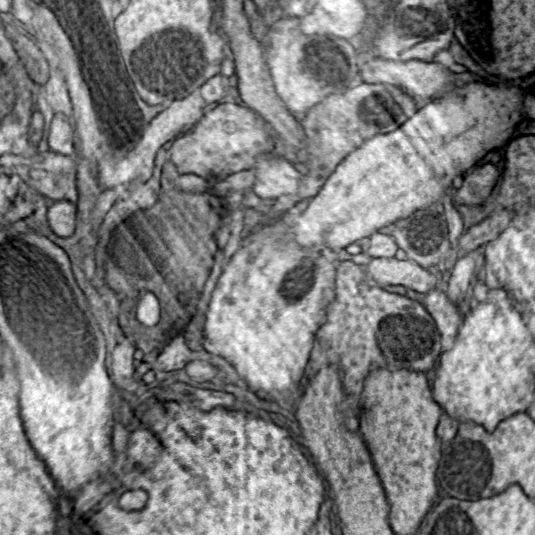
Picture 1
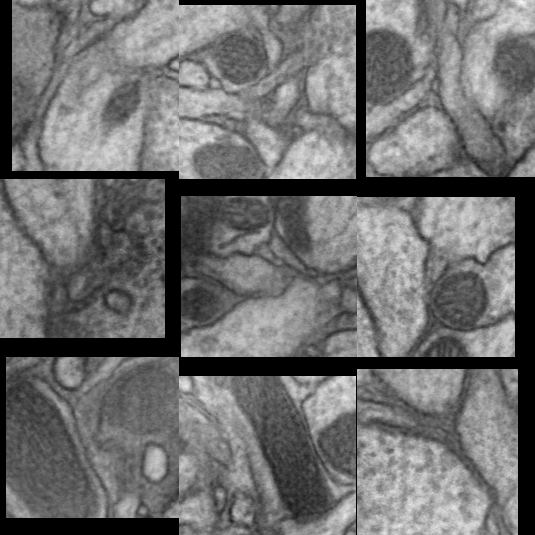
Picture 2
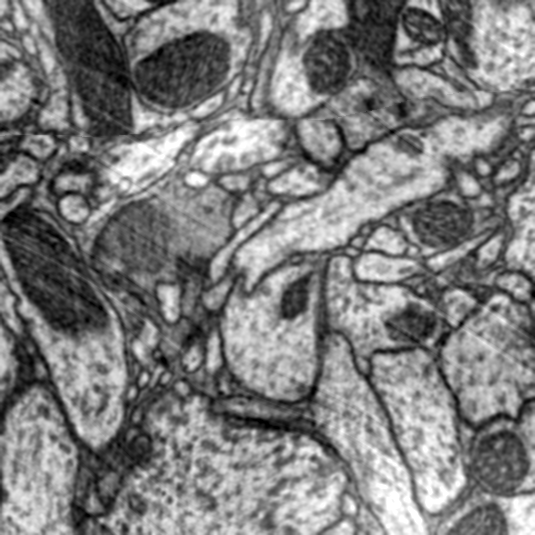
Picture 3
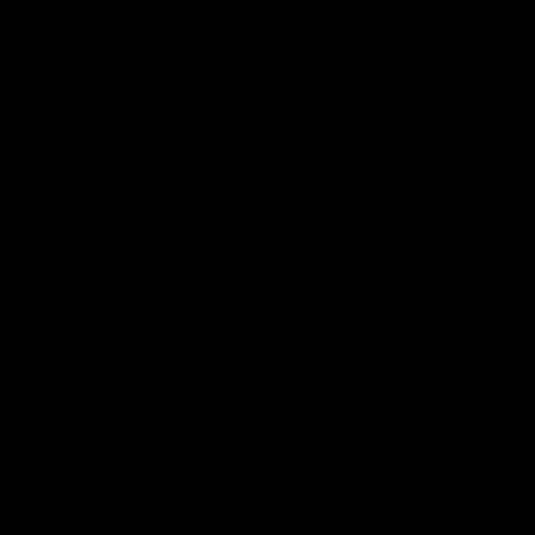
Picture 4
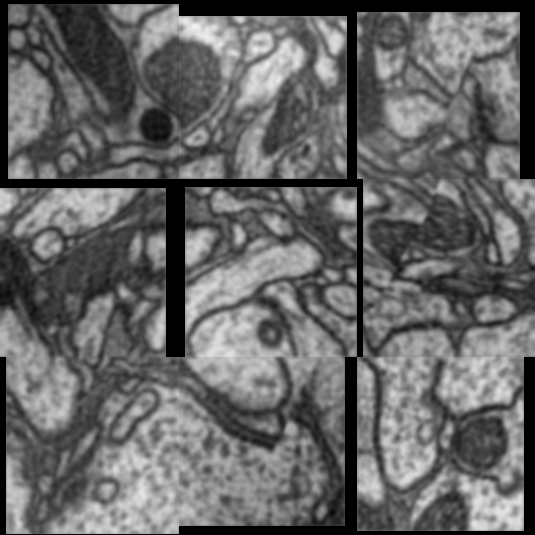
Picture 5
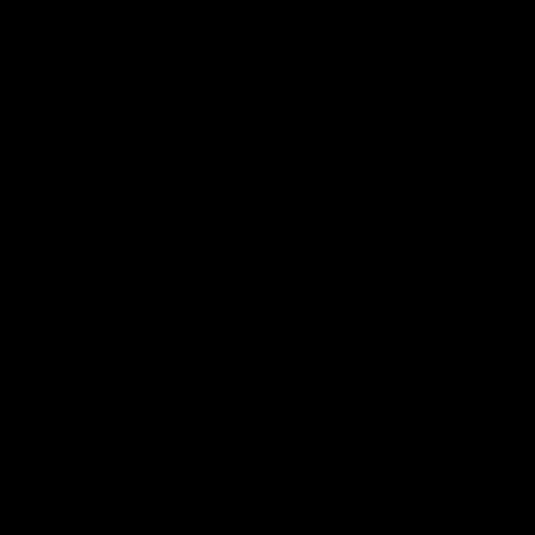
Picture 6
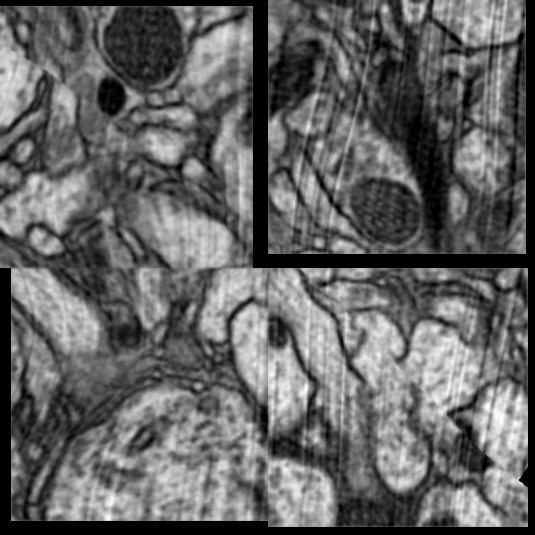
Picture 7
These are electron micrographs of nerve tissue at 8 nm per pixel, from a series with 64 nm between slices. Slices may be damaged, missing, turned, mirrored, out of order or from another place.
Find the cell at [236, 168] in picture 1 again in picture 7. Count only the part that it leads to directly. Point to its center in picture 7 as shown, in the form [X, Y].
[165, 146]

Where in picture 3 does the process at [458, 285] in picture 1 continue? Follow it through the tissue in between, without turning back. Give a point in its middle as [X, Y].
[487, 254]

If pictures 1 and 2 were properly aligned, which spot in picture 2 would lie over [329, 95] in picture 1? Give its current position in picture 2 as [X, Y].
[517, 92]

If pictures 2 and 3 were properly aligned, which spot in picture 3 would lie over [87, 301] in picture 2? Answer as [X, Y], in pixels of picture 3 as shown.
[116, 506]

